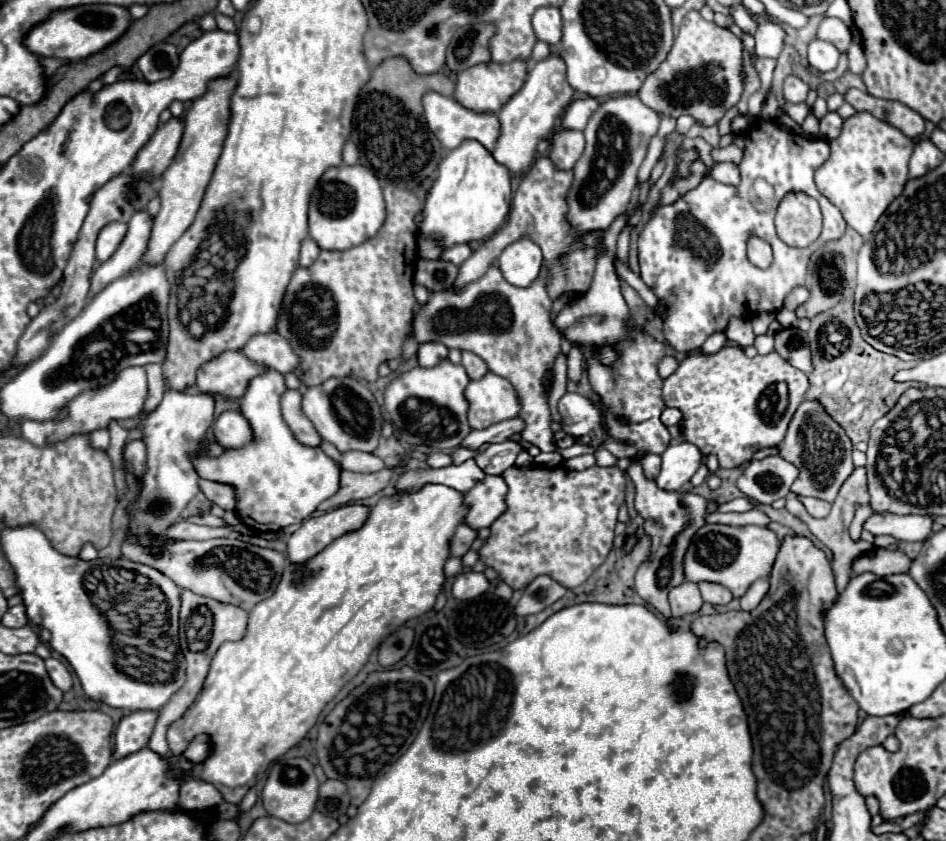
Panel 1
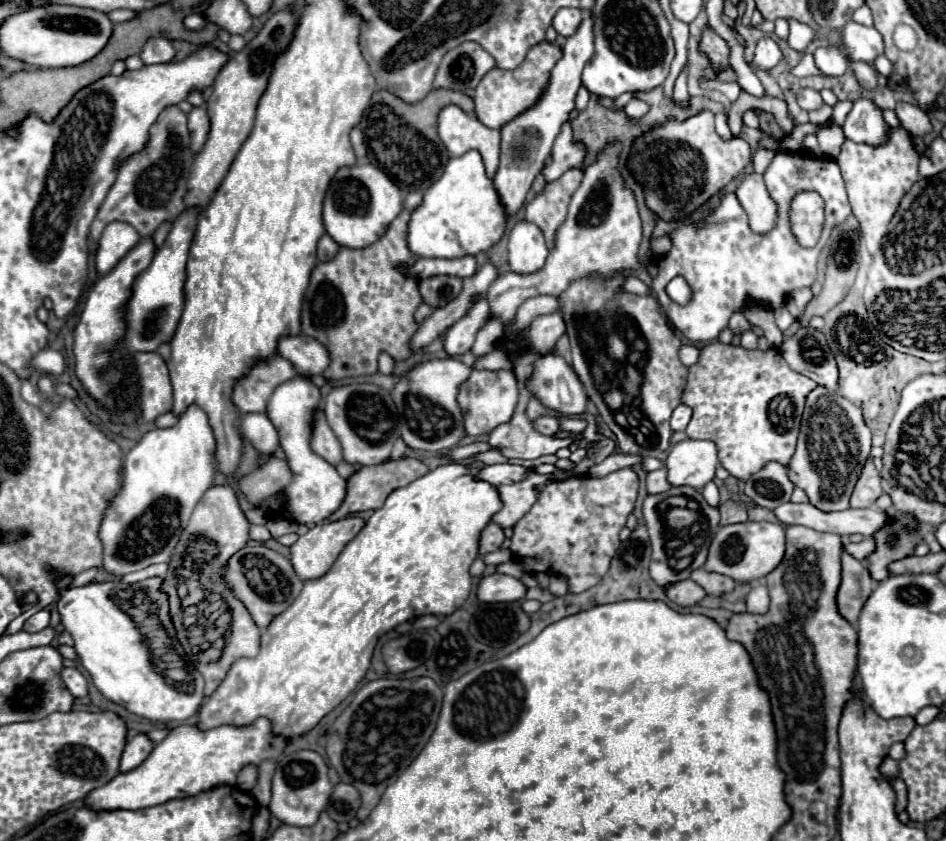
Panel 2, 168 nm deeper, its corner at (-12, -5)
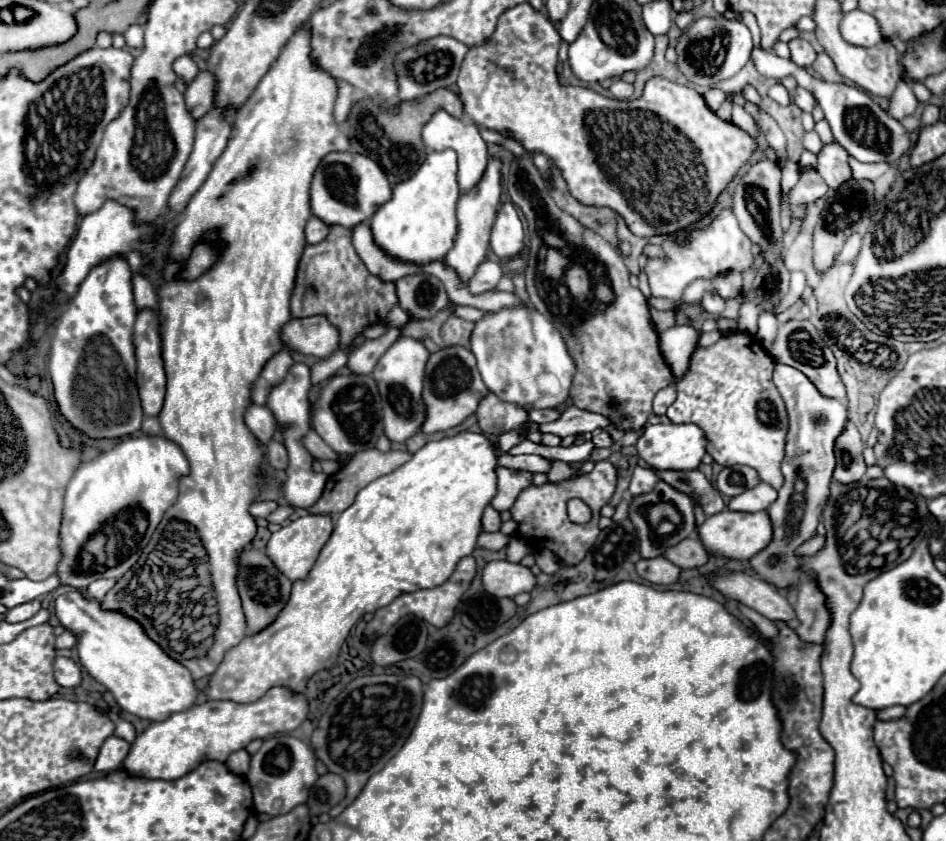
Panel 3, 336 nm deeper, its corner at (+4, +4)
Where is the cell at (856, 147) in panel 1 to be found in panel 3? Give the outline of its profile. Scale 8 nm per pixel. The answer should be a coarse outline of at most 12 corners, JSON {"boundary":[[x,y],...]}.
{"boundary":[[838,142],[824,144],[818,172],[832,190],[852,180],[850,154]]}

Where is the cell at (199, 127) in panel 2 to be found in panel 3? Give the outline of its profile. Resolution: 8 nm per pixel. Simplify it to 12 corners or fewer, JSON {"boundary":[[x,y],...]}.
{"boundary":[[204,70],[186,88],[186,108],[200,120],[214,106],[216,78]]}

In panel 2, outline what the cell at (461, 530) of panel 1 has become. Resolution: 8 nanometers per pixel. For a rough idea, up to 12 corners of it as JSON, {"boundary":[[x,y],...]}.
{"boundary":[[488,523],[480,537],[480,555],[496,551],[504,529]]}

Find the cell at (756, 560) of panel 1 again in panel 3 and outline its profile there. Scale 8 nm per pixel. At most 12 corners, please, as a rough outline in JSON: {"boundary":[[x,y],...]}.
{"boundary":[[722,510],[698,538],[712,556],[750,560],[772,540],[766,512]]}

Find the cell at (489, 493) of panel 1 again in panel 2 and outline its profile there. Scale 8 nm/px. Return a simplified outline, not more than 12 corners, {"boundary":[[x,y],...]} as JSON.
{"boundary":[[554,475],[500,485],[504,507],[492,517],[514,527]]}

